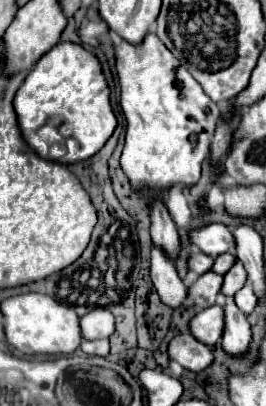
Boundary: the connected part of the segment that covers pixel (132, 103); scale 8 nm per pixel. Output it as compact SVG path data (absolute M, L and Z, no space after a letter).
M150 32L142 46L118 46L116 48L116 70L122 86L120 106L128 120L126 142L120 156L120 166L128 176L132 188L136 192L148 190L168 190L176 184L194 186L198 182L198 172L202 168L204 156L208 156L210 138L214 134L214 126L220 118L220 108L204 94L202 86L192 78L192 74L182 68L182 64L174 58L166 46L158 40L154 32Z

